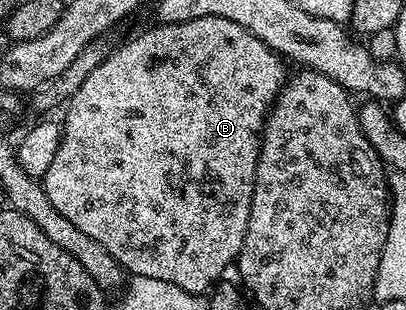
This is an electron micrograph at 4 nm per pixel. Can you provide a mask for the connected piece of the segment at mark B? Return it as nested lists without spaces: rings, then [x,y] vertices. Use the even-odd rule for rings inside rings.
[[[206,16],[193,18],[176,24],[156,23],[155,28],[147,28],[140,36],[124,42],[120,48],[112,47],[107,56],[81,82],[77,94],[66,101],[67,117],[62,117],[63,137],[57,146],[57,154],[49,170],[41,177],[41,183],[49,202],[57,206],[81,234],[89,234],[93,242],[101,242],[113,258],[122,266],[124,273],[145,278],[161,278],[161,282],[173,282],[181,290],[196,294],[206,293],[219,284],[222,272],[234,265],[245,238],[247,223],[251,217],[255,171],[259,161],[259,141],[263,125],[267,123],[267,114],[279,97],[279,91],[288,79],[289,72],[283,69],[284,57],[278,56],[261,38],[249,34],[245,26],[229,22],[229,18]]]

